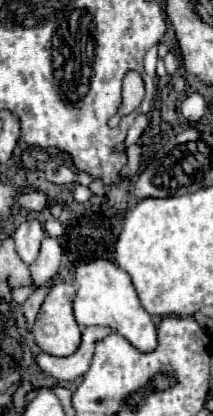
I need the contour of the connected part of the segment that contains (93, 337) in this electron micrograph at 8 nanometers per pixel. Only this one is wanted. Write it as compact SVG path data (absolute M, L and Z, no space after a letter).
M85 327L77 353L73 353L69 357L55 357L55 355L47 355L47 353L39 353L35 357L35 361L45 375L51 375L57 381L75 381L77 377L87 373L95 345L111 333L113 333L113 329L109 329L109 327Z

